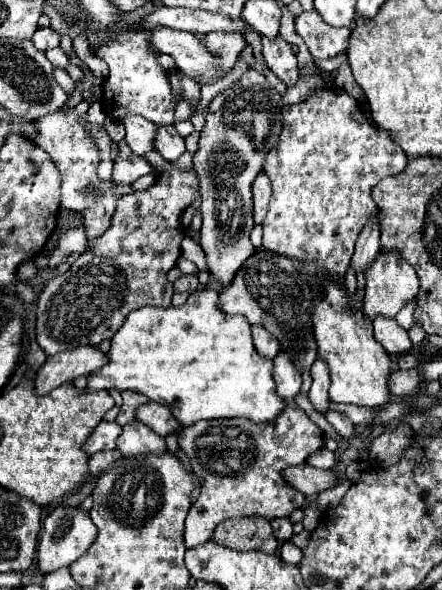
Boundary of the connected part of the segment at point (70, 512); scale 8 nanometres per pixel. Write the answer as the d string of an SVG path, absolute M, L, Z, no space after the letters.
M58 505L46 519L44 519L44 531L40 537L40 547L38 547L38 567L42 573L56 571L58 567L68 567L78 559L80 555L86 553L86 549L94 543L96 539L96 525L92 523L88 511L80 507L68 507L68 505Z

